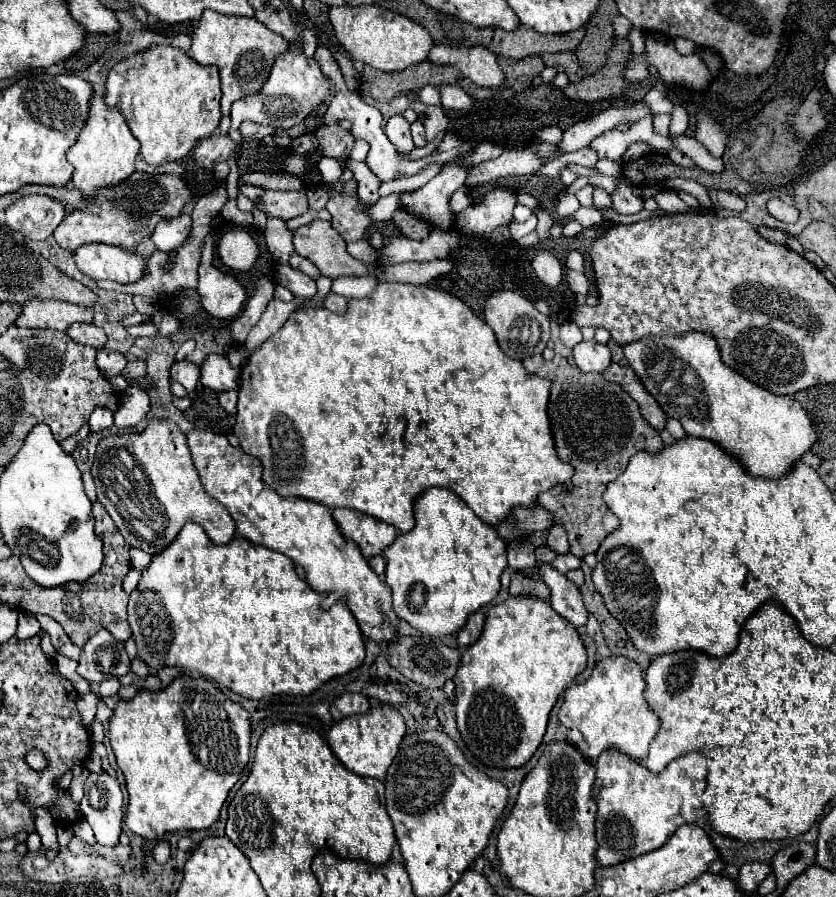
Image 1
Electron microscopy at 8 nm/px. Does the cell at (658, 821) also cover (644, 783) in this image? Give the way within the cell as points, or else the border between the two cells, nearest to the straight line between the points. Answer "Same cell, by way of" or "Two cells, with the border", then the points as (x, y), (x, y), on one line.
Same cell, by way of (647, 796)

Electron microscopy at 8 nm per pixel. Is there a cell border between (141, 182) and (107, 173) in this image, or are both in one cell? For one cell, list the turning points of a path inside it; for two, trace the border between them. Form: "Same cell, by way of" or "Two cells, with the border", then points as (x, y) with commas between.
Two cells, with the border (83, 198), (92, 199), (101, 188), (109, 188), (121, 184), (135, 170)

